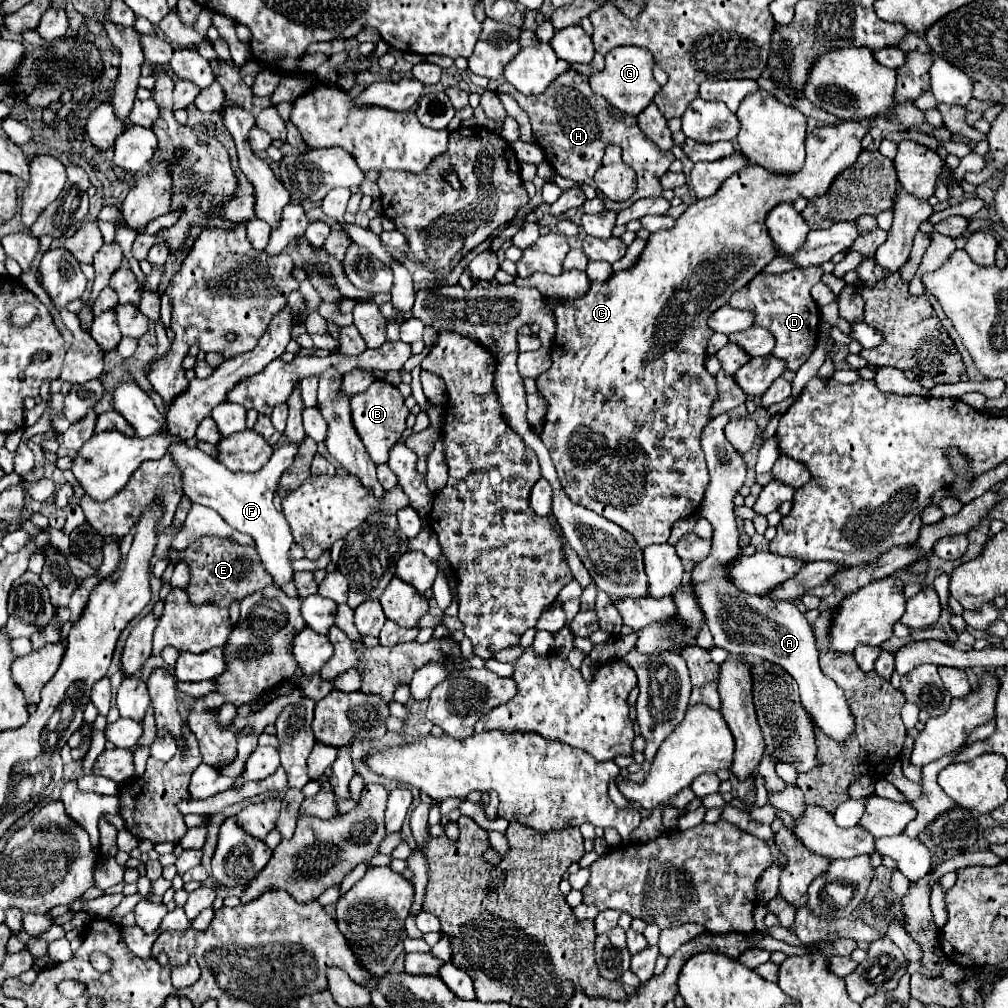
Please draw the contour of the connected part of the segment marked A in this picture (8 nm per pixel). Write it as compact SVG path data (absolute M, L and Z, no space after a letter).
M721 414L713 418L701 434L701 448L707 458L711 482L707 486L699 514L707 518L713 526L713 544L709 556L697 562L689 572L691 584L695 586L693 590L697 604L713 634L715 646L727 650L731 656L753 654L785 668L799 684L801 704L815 718L819 728L823 728L823 732L835 740L847 740L847 736L853 732L853 716L847 708L843 690L819 668L819 650L815 646L815 638L809 622L805 620L805 614L799 612L799 608L791 602L775 602L771 596L765 594L747 594L739 590L729 578L729 566L741 556L733 498L745 482L747 464L743 456L731 446L731 442L725 440L723 428L727 426L727 422L729 414Z

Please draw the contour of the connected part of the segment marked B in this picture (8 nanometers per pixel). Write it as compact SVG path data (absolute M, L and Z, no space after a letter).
M375 380L367 388L367 392L351 396L351 418L355 422L355 430L359 432L359 438L363 440L365 450L375 464L387 462L387 452L391 444L395 444L405 432L405 420L409 416L409 410L405 408L403 400L405 398L401 396L401 392L385 380Z

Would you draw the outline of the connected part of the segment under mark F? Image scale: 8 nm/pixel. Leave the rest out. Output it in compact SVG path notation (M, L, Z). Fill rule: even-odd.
M183 442L171 446L171 456L183 472L183 492L191 498L191 502L213 508L237 532L249 534L257 544L261 562L265 564L267 572L273 576L277 586L283 586L285 582L293 580L293 570L289 566L289 548L293 544L293 536L287 520L273 506L273 492L277 488L279 476L293 464L299 448L301 444L289 442L277 448L271 460L259 472L245 474L227 470L221 462L213 460L199 448L187 448Z

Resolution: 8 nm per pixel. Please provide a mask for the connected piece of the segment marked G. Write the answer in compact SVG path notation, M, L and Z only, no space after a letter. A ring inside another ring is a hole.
M617 46L605 54L605 68L589 78L591 90L603 96L613 108L619 108L625 114L637 116L647 104L653 102L655 94L659 92L659 84L653 78L655 60L653 54L639 46Z

